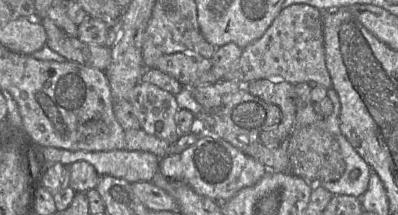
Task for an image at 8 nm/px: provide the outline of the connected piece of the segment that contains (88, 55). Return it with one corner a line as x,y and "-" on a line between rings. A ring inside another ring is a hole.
78,38
47,40
47,46
67,61
104,71
111,63
111,48
81,42

